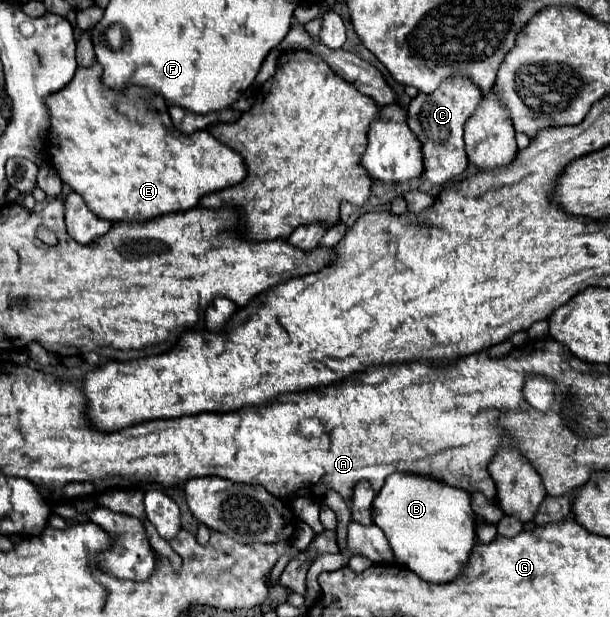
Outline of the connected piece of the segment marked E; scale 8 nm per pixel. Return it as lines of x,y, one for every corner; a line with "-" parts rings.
93,62
89,68
77,68
73,80
57,94
45,98
45,104
51,122
47,146
53,168
65,184
81,194
93,214
109,222
151,220
161,214
195,208
201,196
235,186
247,174
243,158
215,140
207,130
181,134
173,128
167,102
161,94
143,86
127,86
125,90
105,88
99,62

